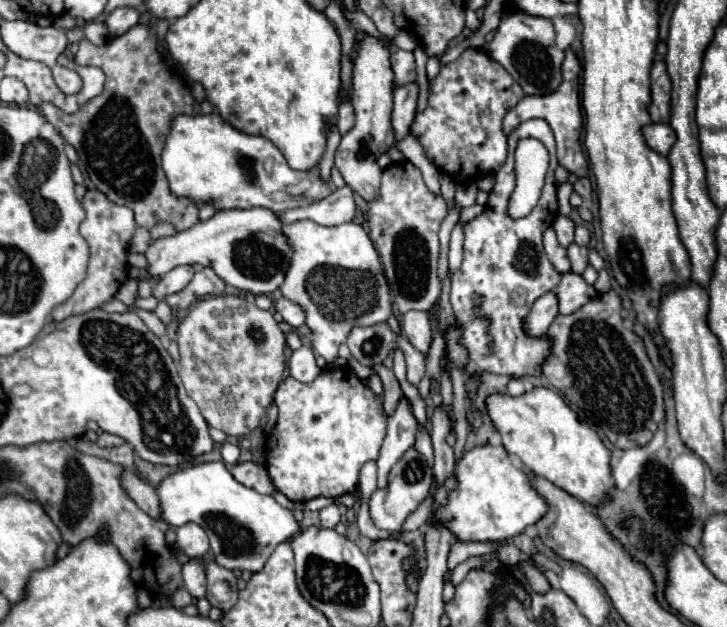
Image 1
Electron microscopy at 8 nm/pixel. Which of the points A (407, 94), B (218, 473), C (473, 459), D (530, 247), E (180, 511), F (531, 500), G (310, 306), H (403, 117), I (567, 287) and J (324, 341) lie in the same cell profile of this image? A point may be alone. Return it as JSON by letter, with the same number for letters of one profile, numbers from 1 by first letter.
{"A":1,"B":2,"C":3,"D":4,"E":2,"F":3,"G":5,"H":1,"I":6,"J":5}

